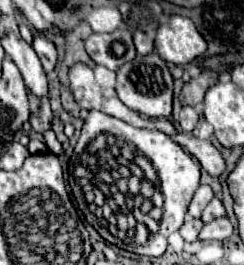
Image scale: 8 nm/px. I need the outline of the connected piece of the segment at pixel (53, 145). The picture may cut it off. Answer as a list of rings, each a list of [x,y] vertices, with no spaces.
[[[48,130],[48,132],[44,134],[44,138],[46,138],[46,146],[48,146],[48,150],[54,152],[54,154],[58,154],[58,158],[64,162],[64,150],[62,150],[62,144],[58,142],[56,134],[54,134],[52,130]]]

